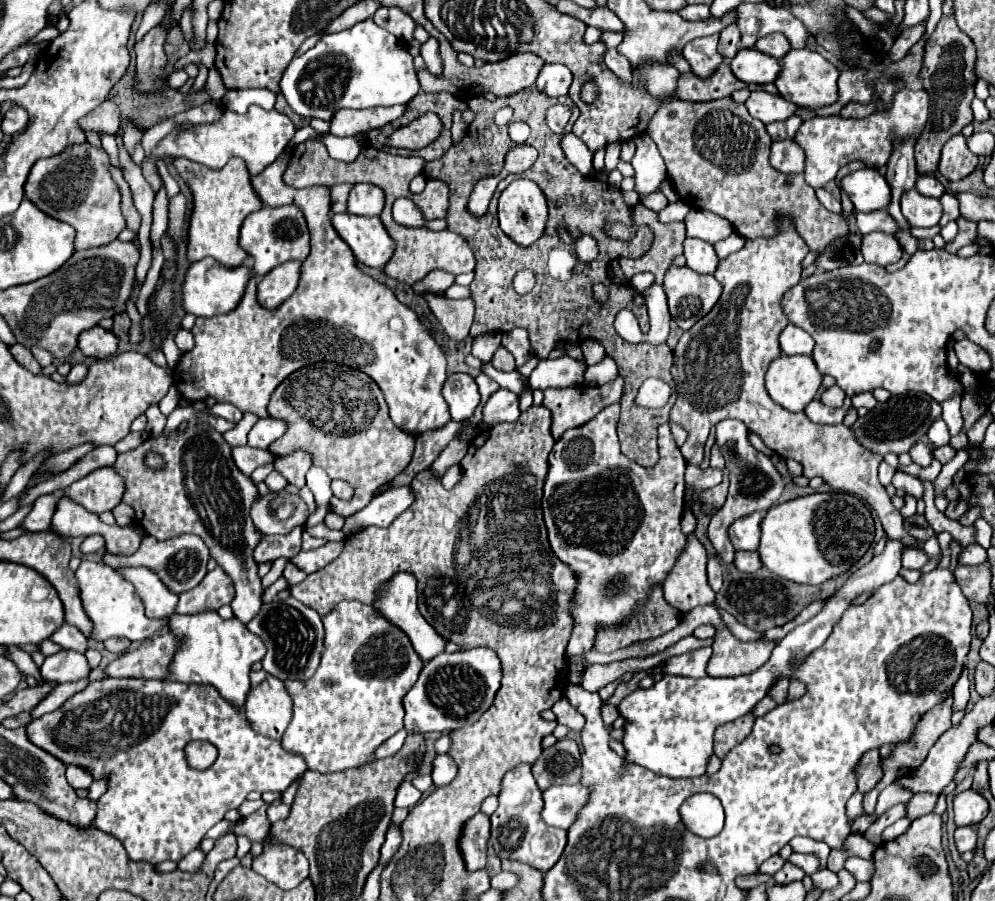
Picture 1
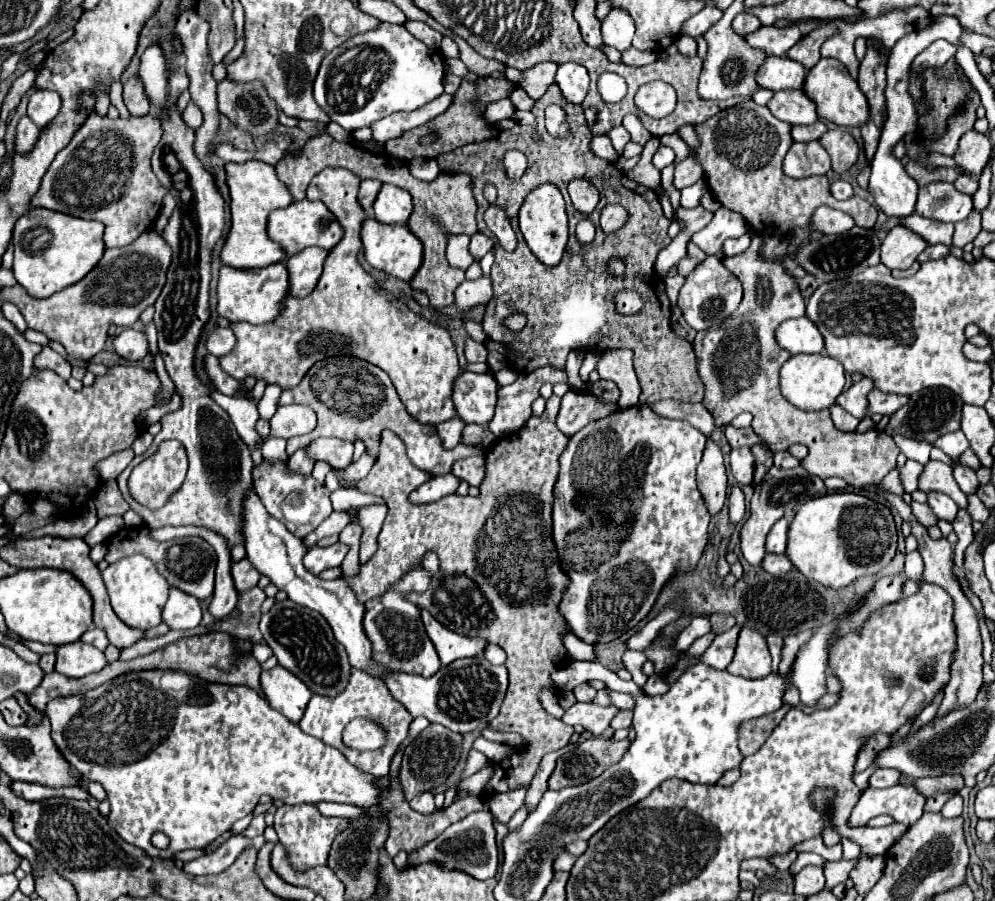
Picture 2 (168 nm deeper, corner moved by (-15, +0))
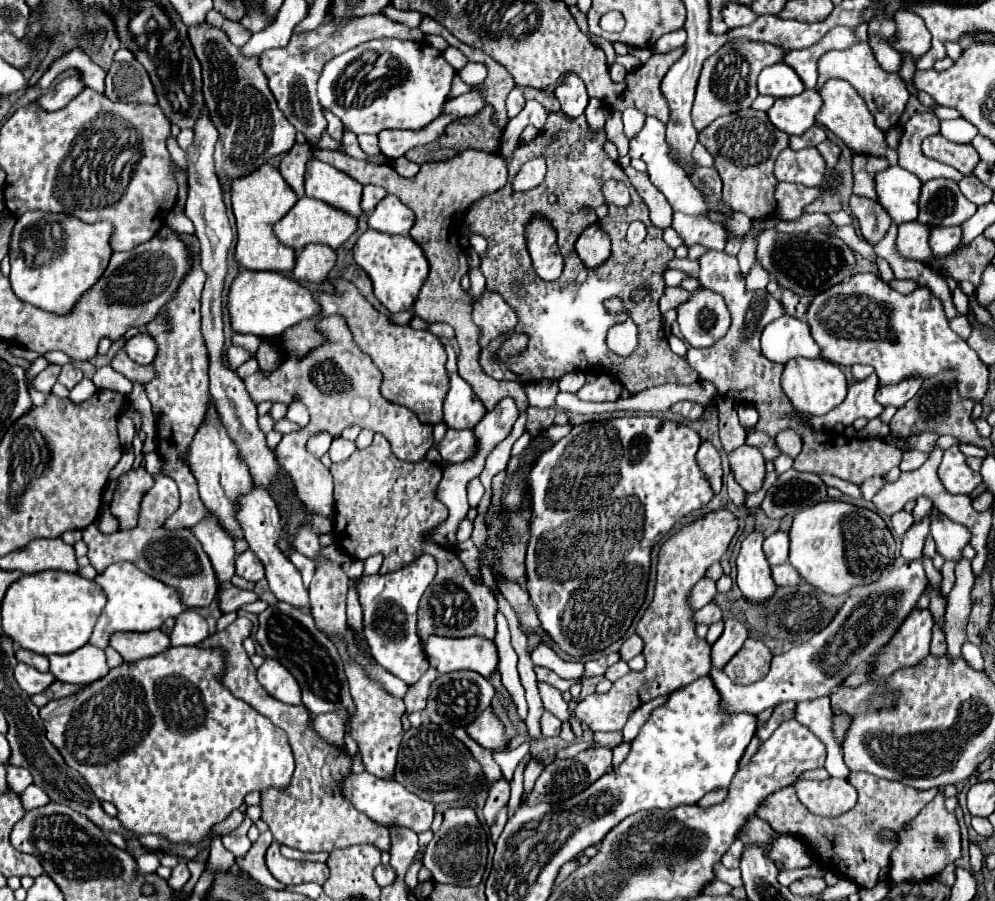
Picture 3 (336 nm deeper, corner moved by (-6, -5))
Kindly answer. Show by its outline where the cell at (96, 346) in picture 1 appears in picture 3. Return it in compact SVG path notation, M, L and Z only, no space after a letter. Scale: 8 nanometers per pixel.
M138 333L136 337L132 337L124 343L124 351L132 361L136 361L140 365L150 365L154 359L154 353L156 353L156 345L148 333Z

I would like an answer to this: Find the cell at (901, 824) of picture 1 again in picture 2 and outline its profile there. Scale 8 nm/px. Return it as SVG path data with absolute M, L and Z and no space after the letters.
M897 784L883 790L867 788L859 798L859 804L855 804L855 808L851 810L849 820L855 826L863 826L873 816L889 814L897 822L911 826L915 820L921 818L923 804L925 804L925 798L913 786Z

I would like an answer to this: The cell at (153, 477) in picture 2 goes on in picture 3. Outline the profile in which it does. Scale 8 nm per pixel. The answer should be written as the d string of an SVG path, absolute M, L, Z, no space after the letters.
M156 453L144 455L144 461L146 461L146 469L156 477L156 483L140 501L138 527L130 531L116 531L106 535L106 533L100 533L96 525L88 525L82 531L82 535L84 535L84 543L88 545L90 565L98 573L102 573L112 563L130 561L150 577L162 581L168 587L178 589L180 601L188 609L208 607L218 593L218 583L216 583L210 559L206 557L200 541L190 533L190 529L178 529L178 531L162 529L162 521L172 513L172 507L178 507L178 501L180 501L178 487L170 477L164 477L160 473L160 459L156 457Z

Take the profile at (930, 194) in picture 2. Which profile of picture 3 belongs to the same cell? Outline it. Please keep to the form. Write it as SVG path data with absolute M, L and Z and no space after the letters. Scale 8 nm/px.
M932 179L920 191L918 221L924 225L962 225L974 215L976 205L970 203L958 189L958 183L946 179Z

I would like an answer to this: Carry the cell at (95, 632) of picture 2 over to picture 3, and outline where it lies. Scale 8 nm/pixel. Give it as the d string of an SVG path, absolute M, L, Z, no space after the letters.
M128 561L110 565L94 581L102 587L106 595L106 605L94 625L94 631L88 643L100 649L108 647L108 637L116 631L140 631L140 633L152 631L152 629L158 629L168 617L176 617L176 613L182 613L186 609L180 603L178 591L162 585L158 579L148 577L146 573L142 573L136 565Z

